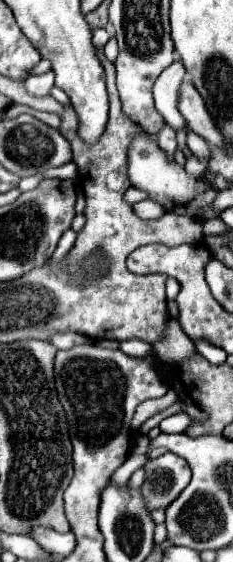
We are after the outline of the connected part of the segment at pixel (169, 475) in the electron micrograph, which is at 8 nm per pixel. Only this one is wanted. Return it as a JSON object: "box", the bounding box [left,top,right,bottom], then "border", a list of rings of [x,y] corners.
{"box":[141,452,191,512],"border":[[[165,452],[155,460],[147,458],[143,470],[145,482],[141,486],[141,494],[149,512],[167,508],[191,480],[187,460],[173,452]]]}

